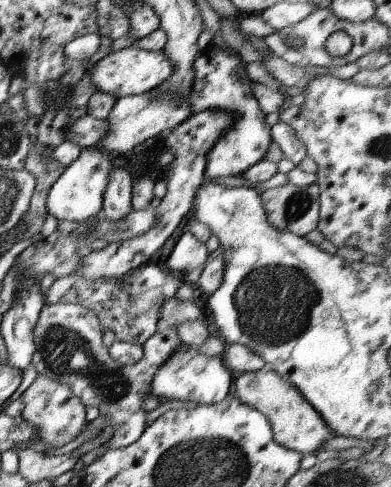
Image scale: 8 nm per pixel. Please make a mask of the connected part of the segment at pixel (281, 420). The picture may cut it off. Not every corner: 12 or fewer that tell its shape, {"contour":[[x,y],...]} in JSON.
{"contour":[[272,369],[240,374],[234,396],[270,423],[274,442],[316,454],[334,436]]}

